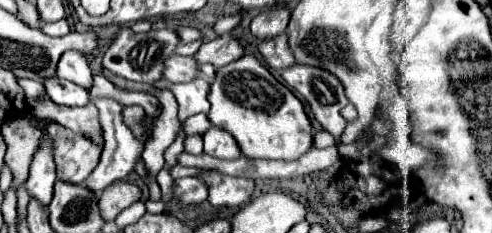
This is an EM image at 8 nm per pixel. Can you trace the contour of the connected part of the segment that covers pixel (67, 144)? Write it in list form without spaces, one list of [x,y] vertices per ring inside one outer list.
[[[49,124],[45,130],[53,140],[57,180],[81,184],[97,166],[101,148],[97,148],[91,140],[85,140],[85,136],[77,136],[59,124]]]

